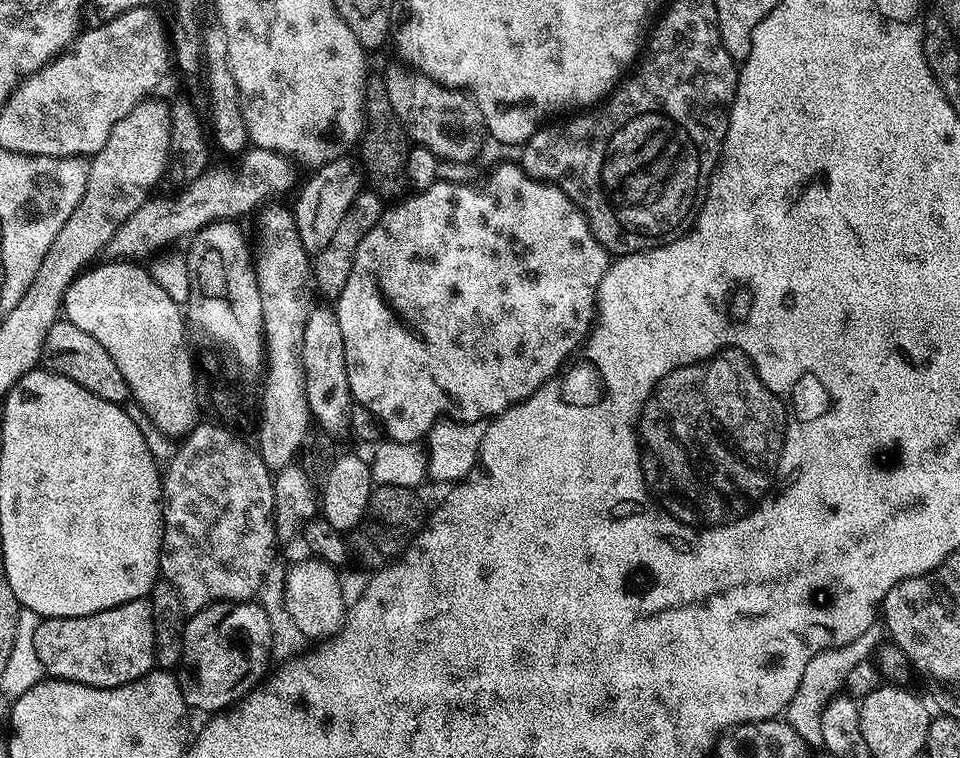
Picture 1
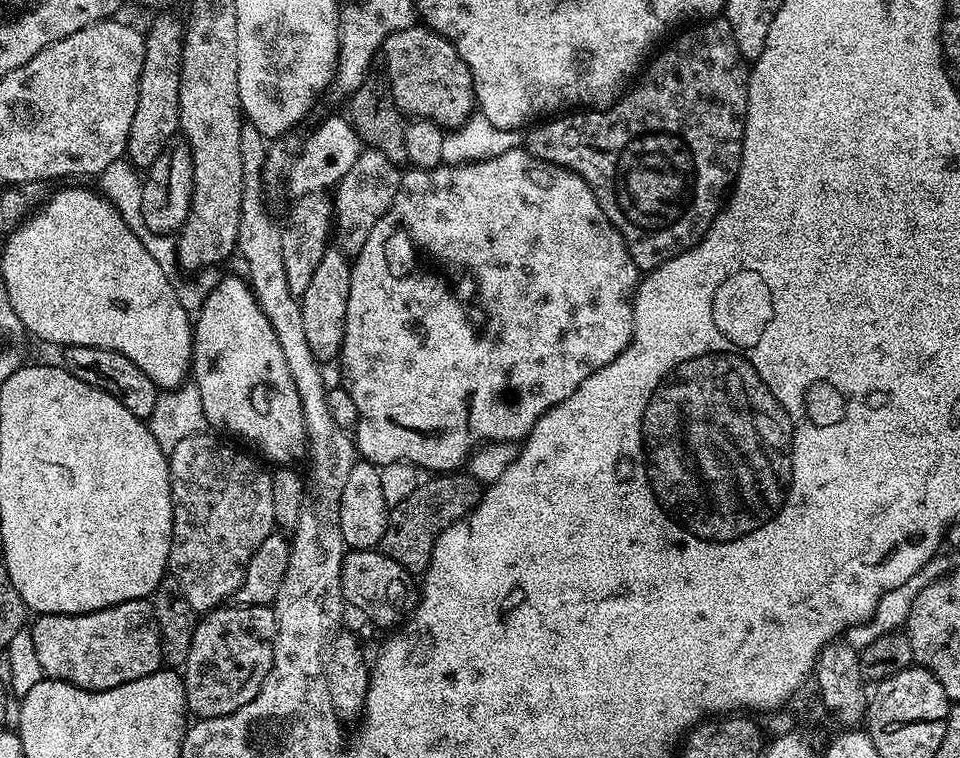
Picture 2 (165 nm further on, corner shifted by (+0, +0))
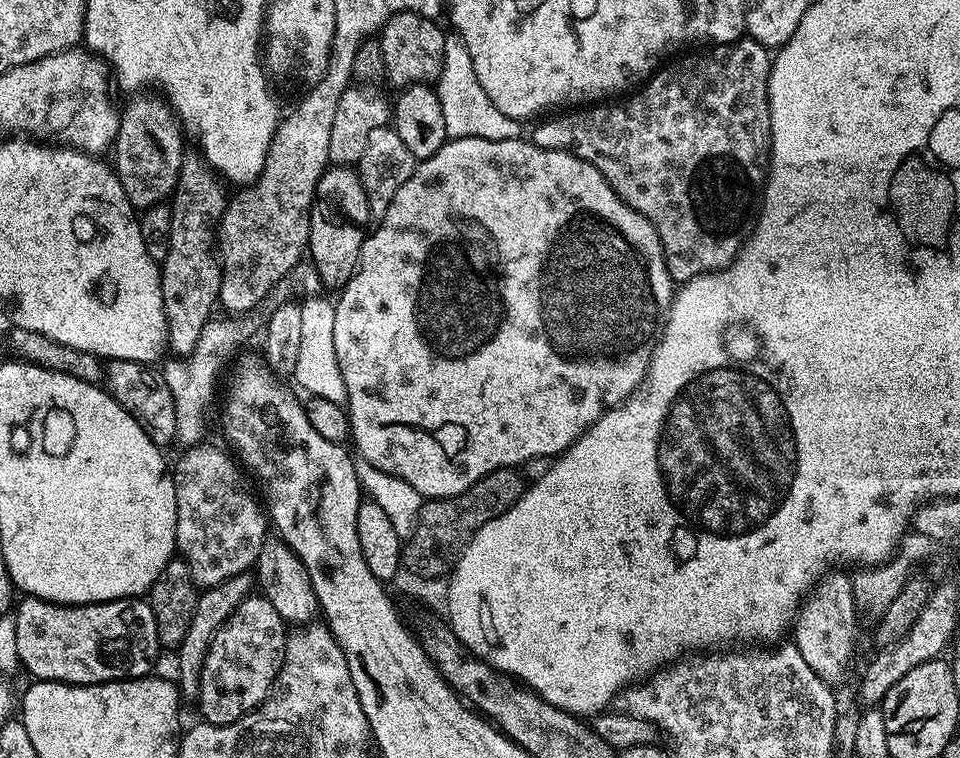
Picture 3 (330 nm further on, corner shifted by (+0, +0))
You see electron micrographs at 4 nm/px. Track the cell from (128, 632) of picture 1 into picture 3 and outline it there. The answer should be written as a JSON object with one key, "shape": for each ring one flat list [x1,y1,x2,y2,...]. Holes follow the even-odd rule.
{"shape":[[24,598,24,601,15,609,14,615,17,622,17,644,20,663,26,669,36,675,37,681,55,680,64,686,102,686,111,680,138,680,153,671,152,663,156,660,156,655,162,652,162,647,156,629,155,612,151,608,149,601,144,598,125,598,122,600,108,600,105,604,53,604,51,600,38,600,35,598]]}

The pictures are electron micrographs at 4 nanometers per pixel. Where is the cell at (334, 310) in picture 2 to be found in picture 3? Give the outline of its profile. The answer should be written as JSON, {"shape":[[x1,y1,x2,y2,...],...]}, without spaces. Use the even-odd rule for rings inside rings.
{"shape":[[332,166,320,176,316,187,316,198,312,202,312,213,310,214,310,234,308,235,308,246,306,249,310,264,315,275,320,275,320,280,328,288,339,290,347,284,348,279,356,272,356,266,360,262,360,251,364,245,366,227,364,223,370,220,368,210,368,199,360,185,360,173,352,166]]}

